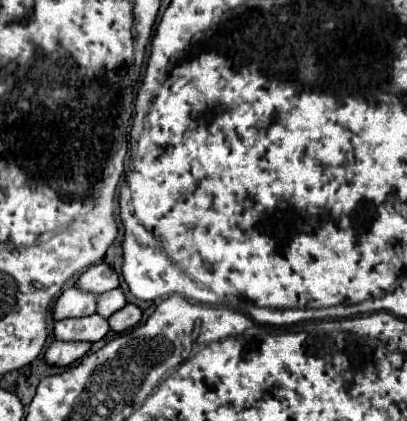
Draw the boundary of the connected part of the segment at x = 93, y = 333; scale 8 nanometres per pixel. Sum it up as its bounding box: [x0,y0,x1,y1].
[53,314,109,342]

